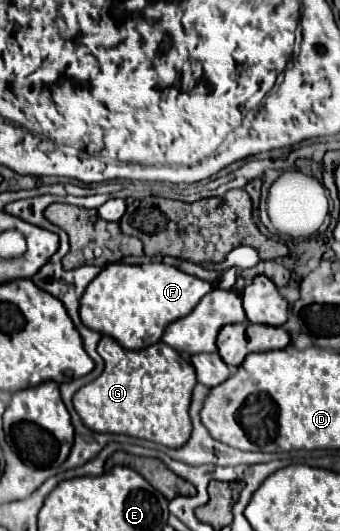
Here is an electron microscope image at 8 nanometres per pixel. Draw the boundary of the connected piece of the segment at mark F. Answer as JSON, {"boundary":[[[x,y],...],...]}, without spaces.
{"boundary":[[[109,264],[83,292],[79,316],[87,328],[115,338],[127,350],[141,350],[157,344],[167,324],[187,316],[213,290],[213,284],[169,264]]]}

